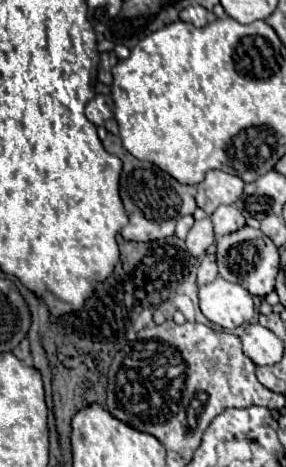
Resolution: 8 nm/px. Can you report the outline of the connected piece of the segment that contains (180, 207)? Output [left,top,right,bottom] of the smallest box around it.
[104,133,196,241]

